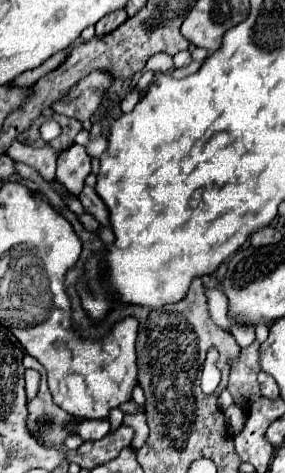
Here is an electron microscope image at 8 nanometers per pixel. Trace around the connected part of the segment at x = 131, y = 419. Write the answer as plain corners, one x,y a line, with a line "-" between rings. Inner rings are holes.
134,412
134,414
126,414
124,416
124,422
122,422
124,426
130,426
130,428
134,428
134,432
136,432
136,436
134,436
134,442
132,442
132,448
140,448
142,446
142,442
146,440
146,434
148,434
148,426
146,426
146,416
144,416
144,412

